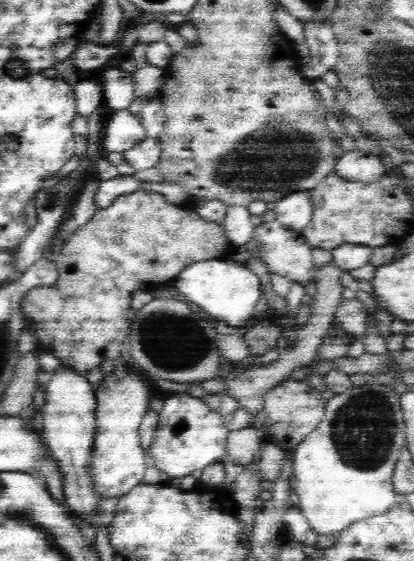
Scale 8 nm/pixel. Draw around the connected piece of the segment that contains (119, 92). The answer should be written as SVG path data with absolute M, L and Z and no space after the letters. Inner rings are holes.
M104 68L95 74L102 82L103 105L115 111L127 110L134 100L133 73L119 68Z

